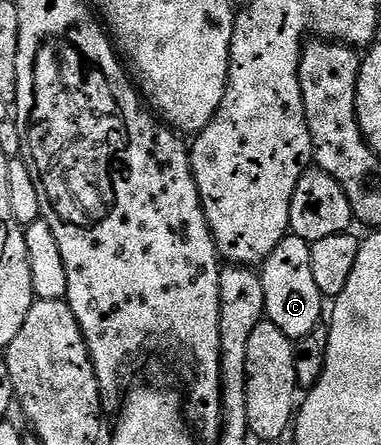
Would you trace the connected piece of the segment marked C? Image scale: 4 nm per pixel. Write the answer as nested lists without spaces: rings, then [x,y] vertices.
[[[293,234],[286,235],[261,265],[260,275],[264,286],[265,319],[272,321],[286,337],[297,342],[323,323],[324,297],[316,286],[316,278],[312,278],[312,254],[305,240]]]

